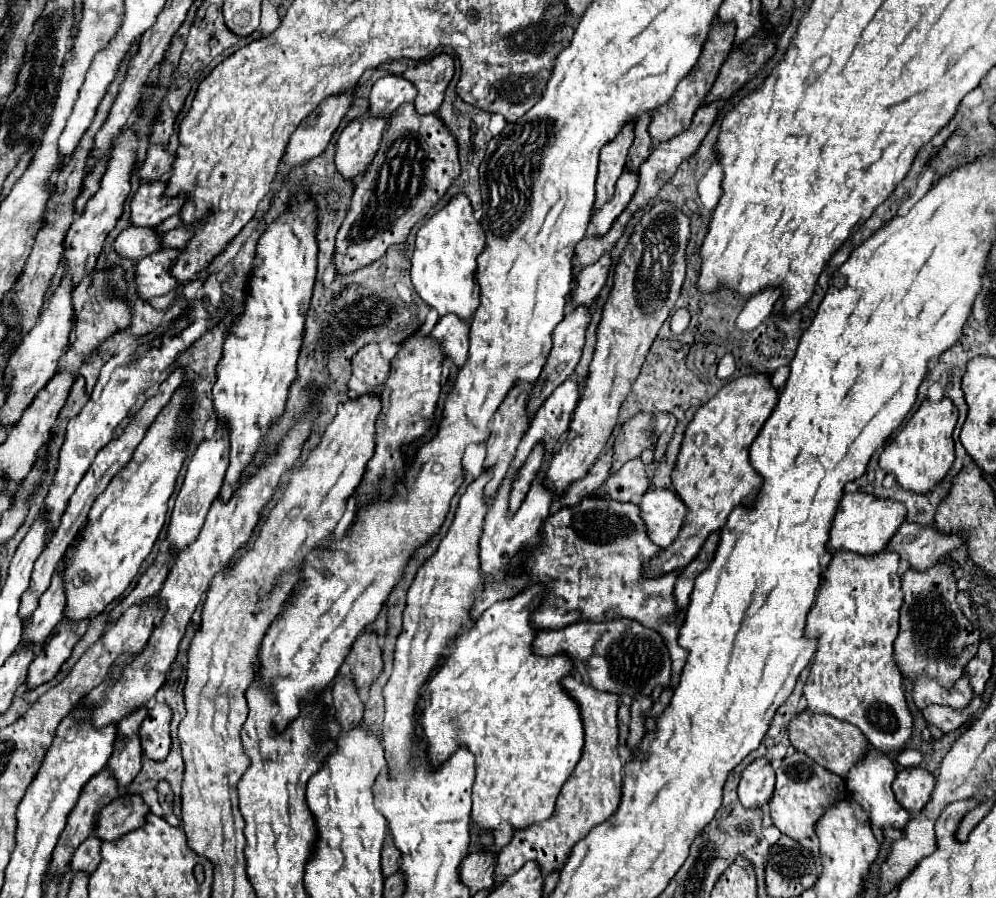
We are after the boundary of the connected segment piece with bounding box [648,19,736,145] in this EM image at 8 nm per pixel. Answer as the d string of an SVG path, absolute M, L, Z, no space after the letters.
M718 19L714 21L714 25L710 27L710 37L706 39L706 45L702 49L702 57L698 57L698 65L694 65L694 73L690 73L690 77L686 77L686 81L682 81L682 85L678 85L678 89L674 91L674 97L670 97L670 101L666 101L666 105L662 105L662 109L654 109L654 113L652 113L648 131L650 131L654 145L676 137L678 133L682 133L686 129L686 125L690 125L696 109L704 103L710 87L714 85L714 81L718 77L718 71L720 71L726 55L732 49L734 31L736 31L734 23L720 23Z

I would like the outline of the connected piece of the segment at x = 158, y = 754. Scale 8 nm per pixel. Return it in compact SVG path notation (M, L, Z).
M156 703L150 707L142 723L142 751L152 761L162 761L170 751L170 719L172 709L166 703Z

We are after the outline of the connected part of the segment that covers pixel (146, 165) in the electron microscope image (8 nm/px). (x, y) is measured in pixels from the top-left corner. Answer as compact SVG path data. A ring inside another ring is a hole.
M152 145L148 149L146 161L138 169L138 175L142 181L164 181L172 171L172 161L174 155L166 147Z

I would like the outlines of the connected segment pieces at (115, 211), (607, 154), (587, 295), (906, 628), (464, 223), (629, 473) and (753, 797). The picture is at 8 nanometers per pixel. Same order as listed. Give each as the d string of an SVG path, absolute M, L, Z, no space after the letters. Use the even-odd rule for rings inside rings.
M122 131L120 137L116 137L112 157L108 161L108 169L106 169L106 175L102 177L98 193L86 203L86 209L80 215L80 219L76 219L66 233L66 239L64 239L66 271L64 273L72 277L72 287L76 287L86 275L92 273L92 269L96 265L96 259L102 251L106 235L112 231L118 217L122 215L124 201L130 195L130 173L132 173L132 167L134 167L134 149L136 147L138 147L138 139L132 131Z
M628 121L620 129L618 137L614 137L614 141L610 141L602 147L600 165L598 165L594 209L600 209L600 205L604 205L610 199L610 195L614 195L614 185L624 171L626 155L628 155L628 149L630 149L632 141L634 141L634 121Z
M604 253L594 265L590 265L578 273L576 287L570 293L574 307L578 307L578 305L588 307L594 303L594 299L598 297L600 289L606 283L608 267L610 267L610 257L608 257L608 253Z
M936 563L926 571L910 567L902 575L904 605L900 609L900 633L894 641L894 657L910 679L920 675L930 675L940 685L952 687L958 677L962 677L964 667L976 655L980 643L980 629L974 627L958 607L956 601L956 577L952 567Z
M464 193L454 195L440 211L436 211L416 233L412 255L412 283L416 293L438 311L438 315L456 313L470 319L478 307L476 257L484 249L484 231L472 215L470 199Z
M632 459L624 463L624 467L616 473L610 475L606 481L608 495L620 503L632 501L638 503L642 495L650 489L650 477L640 459Z
M754 759L740 777L738 797L744 807L762 807L774 791L774 769L768 759Z

